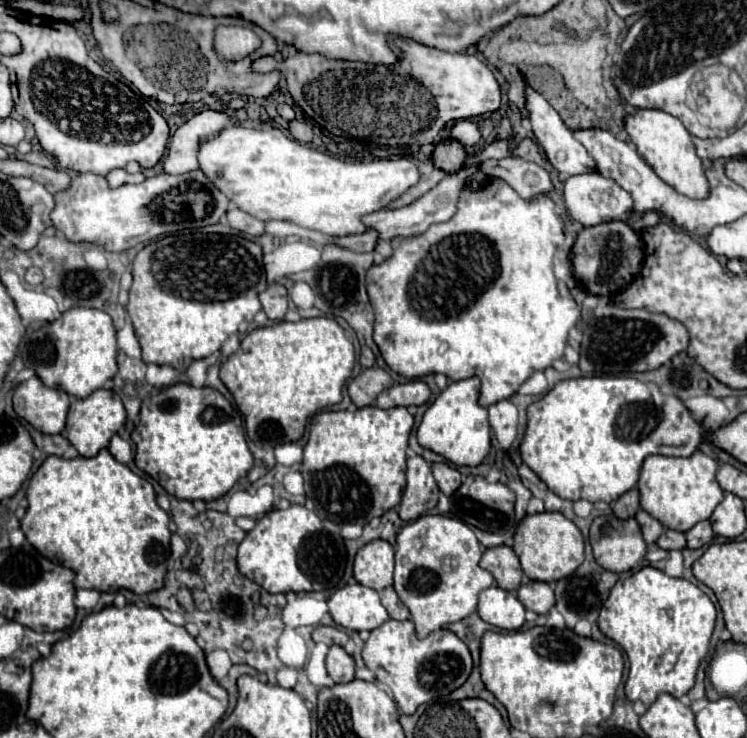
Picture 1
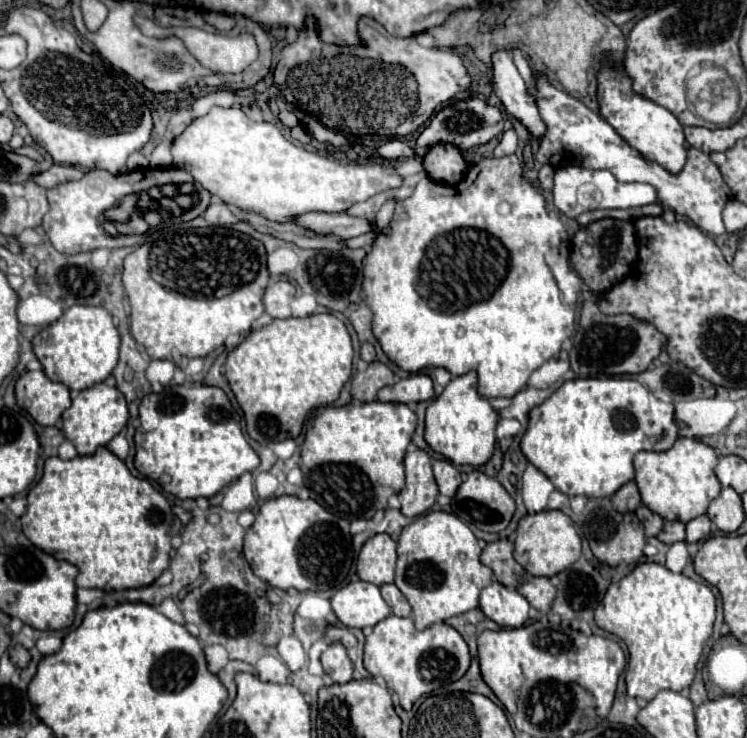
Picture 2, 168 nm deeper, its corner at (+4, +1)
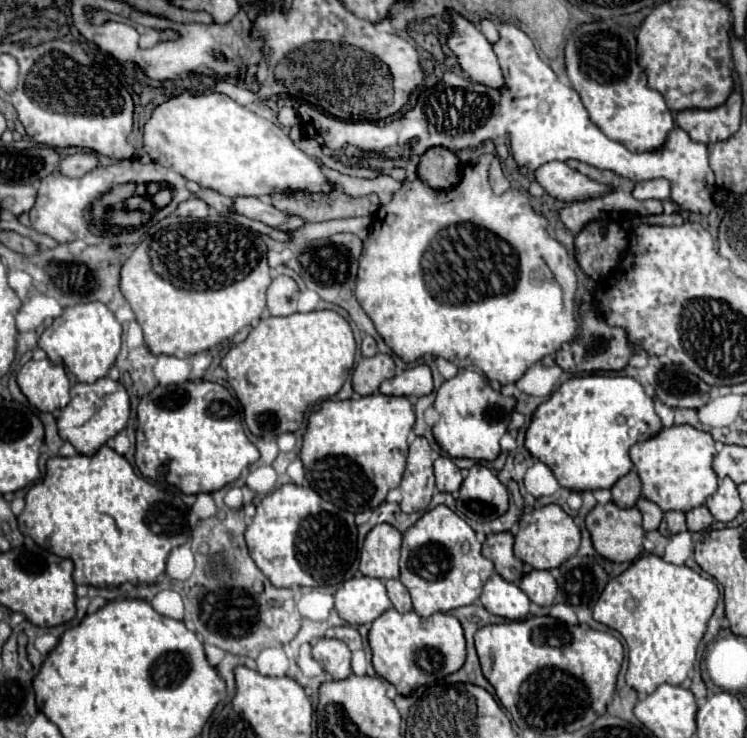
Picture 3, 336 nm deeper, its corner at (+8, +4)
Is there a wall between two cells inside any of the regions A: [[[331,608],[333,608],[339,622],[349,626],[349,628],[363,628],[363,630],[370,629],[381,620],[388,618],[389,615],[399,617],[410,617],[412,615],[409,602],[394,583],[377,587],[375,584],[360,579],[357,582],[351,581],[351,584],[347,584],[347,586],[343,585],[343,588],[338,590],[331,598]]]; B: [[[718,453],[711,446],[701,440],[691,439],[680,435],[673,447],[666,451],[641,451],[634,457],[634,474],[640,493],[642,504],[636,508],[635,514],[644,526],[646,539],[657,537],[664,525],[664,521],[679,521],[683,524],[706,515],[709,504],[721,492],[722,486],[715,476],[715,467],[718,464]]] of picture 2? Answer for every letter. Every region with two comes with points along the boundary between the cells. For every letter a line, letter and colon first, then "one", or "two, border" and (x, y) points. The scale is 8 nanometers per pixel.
A: two, border (380, 587), (379, 593), (389, 606), (392, 614)
B: two, border (642, 503), (653, 511), (664, 520)

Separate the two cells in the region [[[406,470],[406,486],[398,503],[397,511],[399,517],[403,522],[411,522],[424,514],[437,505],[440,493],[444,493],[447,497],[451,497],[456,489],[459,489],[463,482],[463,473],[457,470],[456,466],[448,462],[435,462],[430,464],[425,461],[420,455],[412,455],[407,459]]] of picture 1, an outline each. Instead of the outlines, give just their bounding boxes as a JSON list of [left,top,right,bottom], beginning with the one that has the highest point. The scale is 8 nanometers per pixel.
[[397,455,440,522],[432,462,463,497]]

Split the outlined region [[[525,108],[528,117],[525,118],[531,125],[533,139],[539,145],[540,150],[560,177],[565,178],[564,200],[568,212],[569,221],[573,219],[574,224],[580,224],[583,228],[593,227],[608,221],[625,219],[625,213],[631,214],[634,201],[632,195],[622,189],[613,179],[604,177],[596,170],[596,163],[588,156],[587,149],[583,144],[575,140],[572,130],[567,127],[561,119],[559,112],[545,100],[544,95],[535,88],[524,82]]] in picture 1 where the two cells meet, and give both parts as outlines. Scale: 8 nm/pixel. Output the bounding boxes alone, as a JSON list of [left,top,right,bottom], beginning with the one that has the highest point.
[[524,82,596,178],[564,170,634,228]]

